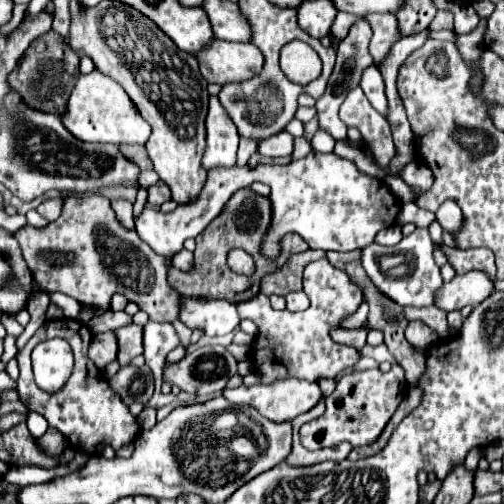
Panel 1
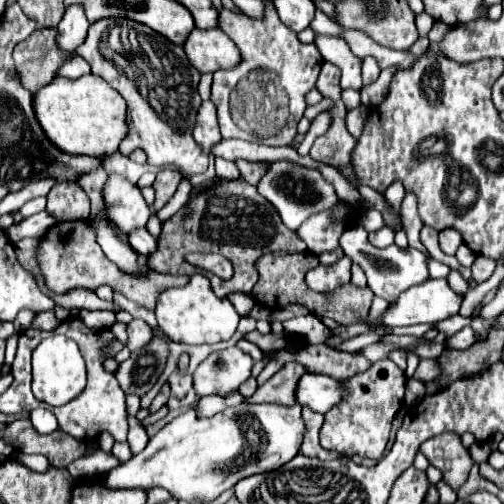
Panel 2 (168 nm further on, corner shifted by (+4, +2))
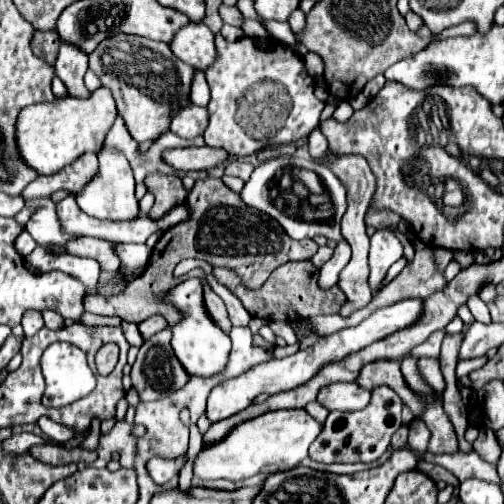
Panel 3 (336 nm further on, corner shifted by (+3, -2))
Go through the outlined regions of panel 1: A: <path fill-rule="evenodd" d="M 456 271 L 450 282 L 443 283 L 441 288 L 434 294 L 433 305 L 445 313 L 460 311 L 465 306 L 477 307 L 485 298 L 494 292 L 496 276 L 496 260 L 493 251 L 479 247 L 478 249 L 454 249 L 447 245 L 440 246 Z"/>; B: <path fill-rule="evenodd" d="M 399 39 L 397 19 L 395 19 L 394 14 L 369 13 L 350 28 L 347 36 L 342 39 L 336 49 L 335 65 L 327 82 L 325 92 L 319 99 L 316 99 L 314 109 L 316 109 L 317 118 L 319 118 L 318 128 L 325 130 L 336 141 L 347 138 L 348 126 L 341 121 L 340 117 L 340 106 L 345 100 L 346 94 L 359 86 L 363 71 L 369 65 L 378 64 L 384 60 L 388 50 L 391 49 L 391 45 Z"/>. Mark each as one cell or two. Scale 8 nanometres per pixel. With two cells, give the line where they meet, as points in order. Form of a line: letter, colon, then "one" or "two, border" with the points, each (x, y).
A: two, border (456, 275), (478, 269), (493, 282)
B: two, border (363, 18), (371, 30), (367, 48), (375, 63)

